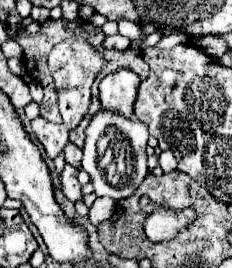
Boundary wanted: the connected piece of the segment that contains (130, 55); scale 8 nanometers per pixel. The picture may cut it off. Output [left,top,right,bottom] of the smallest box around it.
[111,48,149,80]

